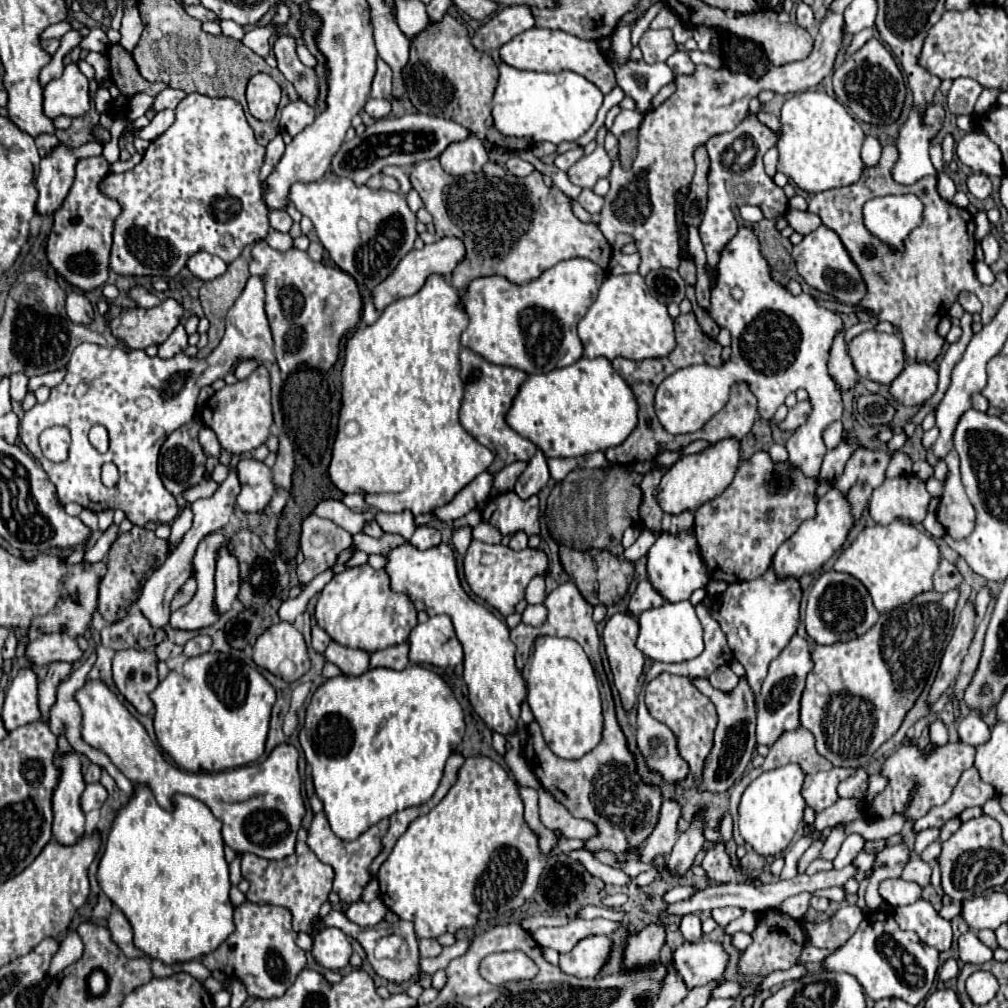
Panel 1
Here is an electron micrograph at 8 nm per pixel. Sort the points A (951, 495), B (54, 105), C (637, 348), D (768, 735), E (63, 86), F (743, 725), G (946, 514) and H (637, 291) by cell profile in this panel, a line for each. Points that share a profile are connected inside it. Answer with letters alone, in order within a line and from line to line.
A G
B E
C H
D
F

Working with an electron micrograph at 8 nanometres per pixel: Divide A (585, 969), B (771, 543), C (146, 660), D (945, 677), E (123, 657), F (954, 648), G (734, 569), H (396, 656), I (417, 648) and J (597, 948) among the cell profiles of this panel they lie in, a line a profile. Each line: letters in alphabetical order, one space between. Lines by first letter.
A J
B G
C E
D F
H
I

